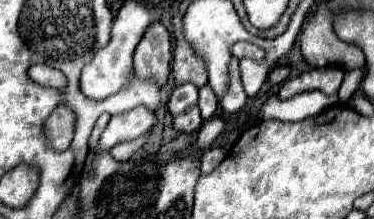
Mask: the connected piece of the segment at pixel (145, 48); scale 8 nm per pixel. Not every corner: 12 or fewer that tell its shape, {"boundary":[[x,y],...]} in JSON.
{"boundary":[[152,24],[134,52],[138,76],[162,86],[170,74],[170,34]]}

